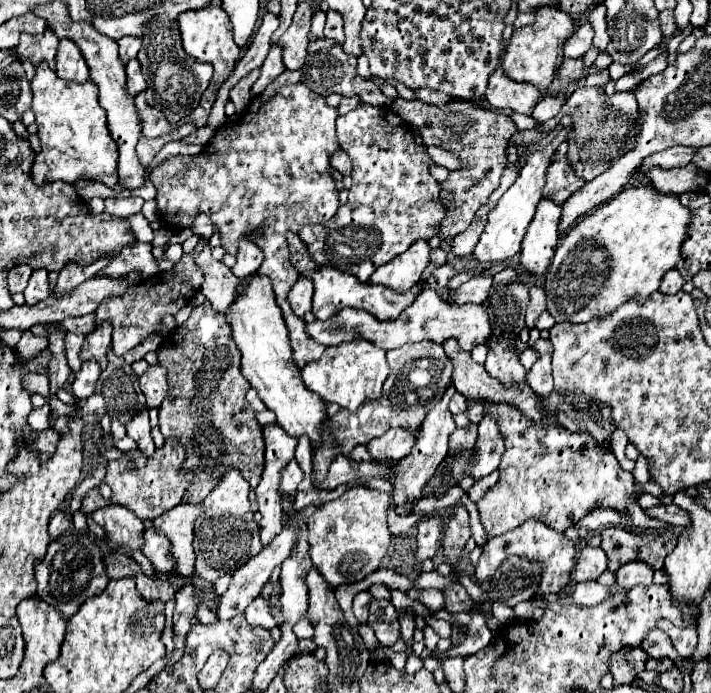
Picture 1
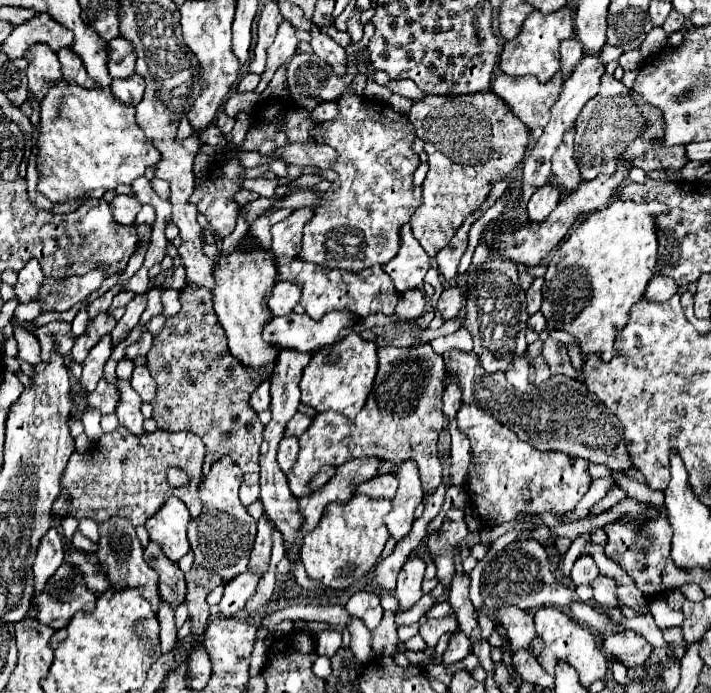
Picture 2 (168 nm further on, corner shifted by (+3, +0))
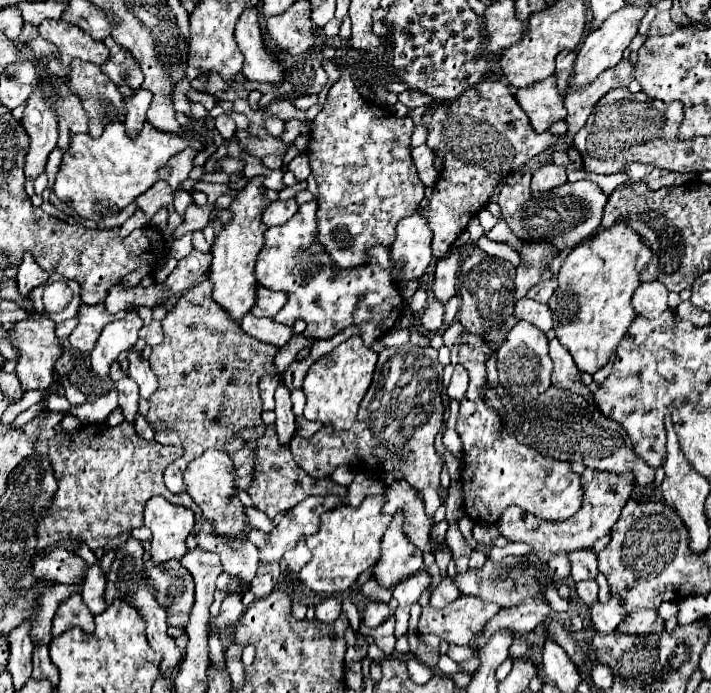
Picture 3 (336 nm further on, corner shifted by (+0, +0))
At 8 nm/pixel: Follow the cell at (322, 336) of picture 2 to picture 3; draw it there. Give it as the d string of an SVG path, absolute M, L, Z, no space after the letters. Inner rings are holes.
M246 314L240 328L246 334L250 334L262 342L274 344L278 348L286 346L290 342L290 338L294 336L294 326L282 326L282 324L274 322L274 318L256 318L254 314Z

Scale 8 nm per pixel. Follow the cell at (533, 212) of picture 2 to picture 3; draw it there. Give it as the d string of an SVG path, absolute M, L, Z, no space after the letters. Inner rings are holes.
M546 164L540 170L534 172L532 176L532 192L544 192L544 190L552 190L556 186L566 184L566 170L562 166L554 166L554 164Z

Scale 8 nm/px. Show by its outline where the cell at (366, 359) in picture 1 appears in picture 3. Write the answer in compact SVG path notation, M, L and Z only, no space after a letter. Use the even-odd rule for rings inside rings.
M352 336L340 346L336 346L330 354L316 360L302 384L302 390L306 394L306 408L304 418L308 420L320 420L330 422L334 430L350 430L356 422L358 406L372 382L372 374L376 368L376 352L364 346L360 336Z

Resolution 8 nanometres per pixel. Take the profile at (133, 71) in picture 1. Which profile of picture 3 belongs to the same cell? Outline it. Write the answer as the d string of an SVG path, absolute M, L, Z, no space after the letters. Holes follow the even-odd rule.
M144 88L132 90L132 96L122 98L124 112L126 112L124 128L126 128L126 134L130 138L134 138L142 130L142 124L146 120L146 110L150 106L150 100L152 100L152 94L148 90L144 90Z

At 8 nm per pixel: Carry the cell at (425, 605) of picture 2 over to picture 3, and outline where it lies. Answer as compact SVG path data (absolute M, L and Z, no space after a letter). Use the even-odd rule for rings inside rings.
M446 576L431 593L429 604L433 608L442 609L456 598L458 598L458 588L454 586L454 580L450 576Z

